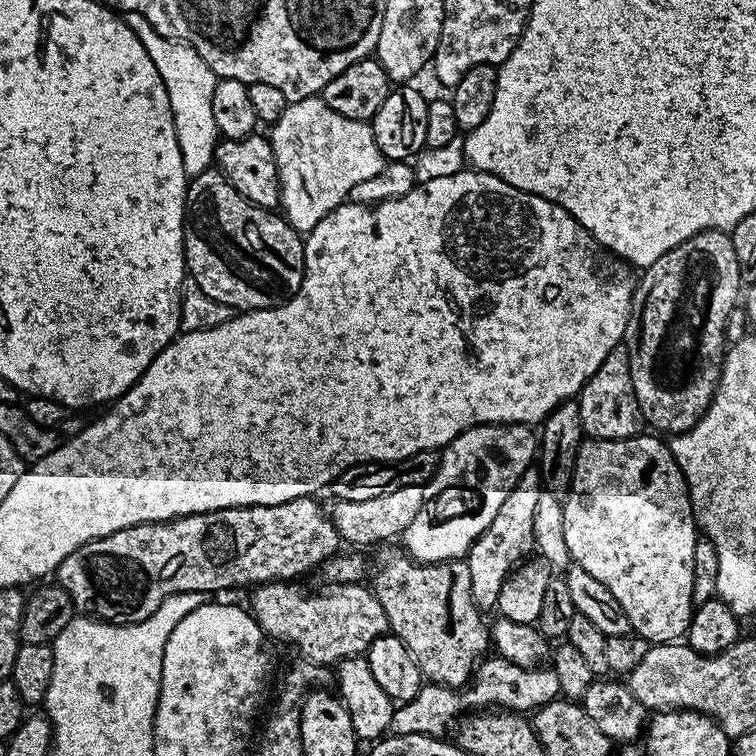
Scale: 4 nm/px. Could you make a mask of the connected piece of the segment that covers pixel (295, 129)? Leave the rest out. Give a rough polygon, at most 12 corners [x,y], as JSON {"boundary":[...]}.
{"boundary":[[319,95],[271,125],[279,207],[312,232],[386,163]]}

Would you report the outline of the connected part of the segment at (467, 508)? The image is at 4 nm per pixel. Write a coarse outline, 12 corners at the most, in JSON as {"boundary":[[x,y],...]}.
{"boundary":[[479,424],[443,449],[406,526],[418,564],[464,560],[533,467],[526,424]]}

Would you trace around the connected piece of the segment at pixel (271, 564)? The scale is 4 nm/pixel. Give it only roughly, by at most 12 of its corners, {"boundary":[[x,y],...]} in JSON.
{"boundary":[[311,496],[139,524],[54,573],[77,613],[137,624],[187,592],[317,571]]}

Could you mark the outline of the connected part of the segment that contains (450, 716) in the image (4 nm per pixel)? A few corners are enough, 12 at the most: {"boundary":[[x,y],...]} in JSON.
{"boundary":[[488,658],[464,688],[431,682],[397,707],[397,736],[447,735],[469,710],[532,714],[560,695],[552,666]]}

